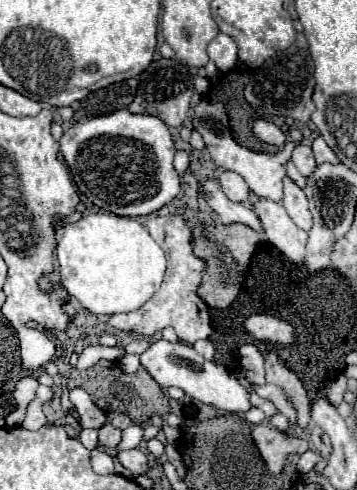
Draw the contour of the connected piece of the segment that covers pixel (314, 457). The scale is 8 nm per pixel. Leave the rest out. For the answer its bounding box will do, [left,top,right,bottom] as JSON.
[298,450,322,474]

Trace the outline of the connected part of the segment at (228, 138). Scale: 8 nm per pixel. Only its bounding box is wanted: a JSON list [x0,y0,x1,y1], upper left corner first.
[186,100,296,202]

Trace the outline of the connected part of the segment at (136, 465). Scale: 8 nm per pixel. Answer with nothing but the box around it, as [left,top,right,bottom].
[116,448,150,474]

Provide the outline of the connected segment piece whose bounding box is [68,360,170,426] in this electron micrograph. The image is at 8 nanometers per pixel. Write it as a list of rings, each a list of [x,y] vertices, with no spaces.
[[[100,360],[88,370],[72,368],[68,374],[68,388],[70,390],[72,388],[84,388],[90,394],[92,402],[100,410],[104,410],[104,412],[118,410],[118,412],[126,414],[134,424],[140,424],[140,426],[148,424],[154,414],[166,416],[170,410],[168,398],[164,396],[162,388],[154,382],[154,378],[144,368],[140,368],[134,374],[126,374],[126,372],[122,372],[122,368],[116,362],[110,362],[110,360]]]

